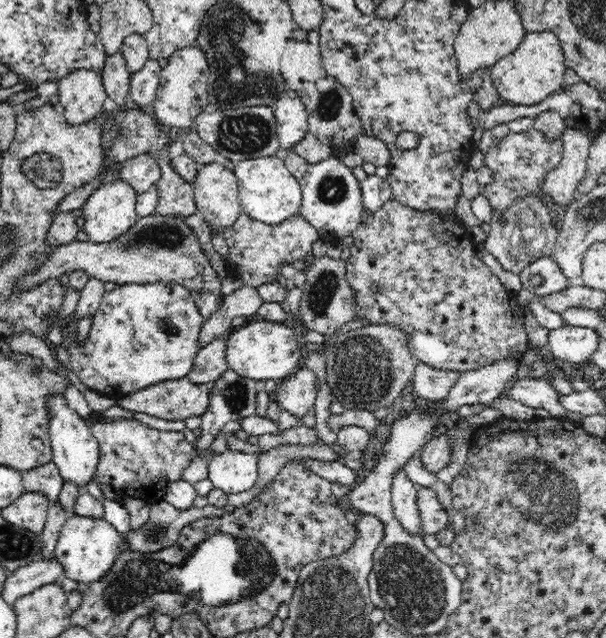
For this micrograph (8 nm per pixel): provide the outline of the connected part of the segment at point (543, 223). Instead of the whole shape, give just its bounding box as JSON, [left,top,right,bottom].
[484,196,558,276]

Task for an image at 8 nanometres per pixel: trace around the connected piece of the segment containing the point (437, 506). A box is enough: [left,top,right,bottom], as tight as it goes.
[418,486,451,534]

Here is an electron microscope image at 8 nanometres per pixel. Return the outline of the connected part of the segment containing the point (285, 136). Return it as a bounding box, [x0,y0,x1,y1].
[274,89,309,149]

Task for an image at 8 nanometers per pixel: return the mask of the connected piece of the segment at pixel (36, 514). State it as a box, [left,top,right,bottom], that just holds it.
[1,492,49,534]

